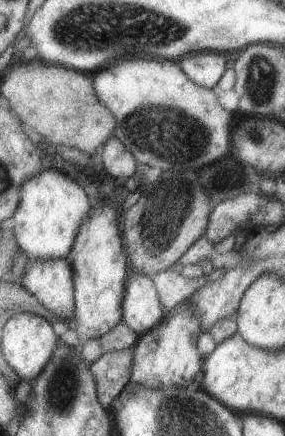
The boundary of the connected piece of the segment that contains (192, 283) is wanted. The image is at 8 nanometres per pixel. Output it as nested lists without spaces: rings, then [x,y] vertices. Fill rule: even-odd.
[[[172,268],[155,273],[150,278],[165,313],[188,300],[193,291],[211,282],[203,275],[198,278],[184,278],[178,270]]]

